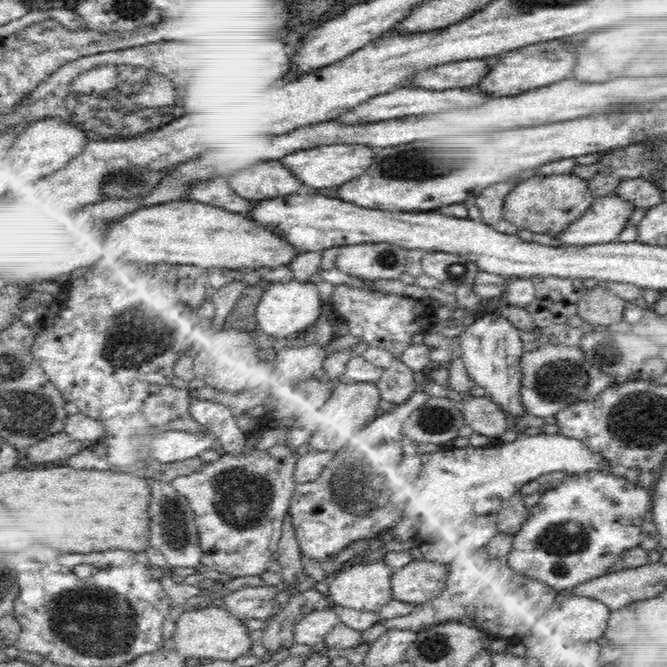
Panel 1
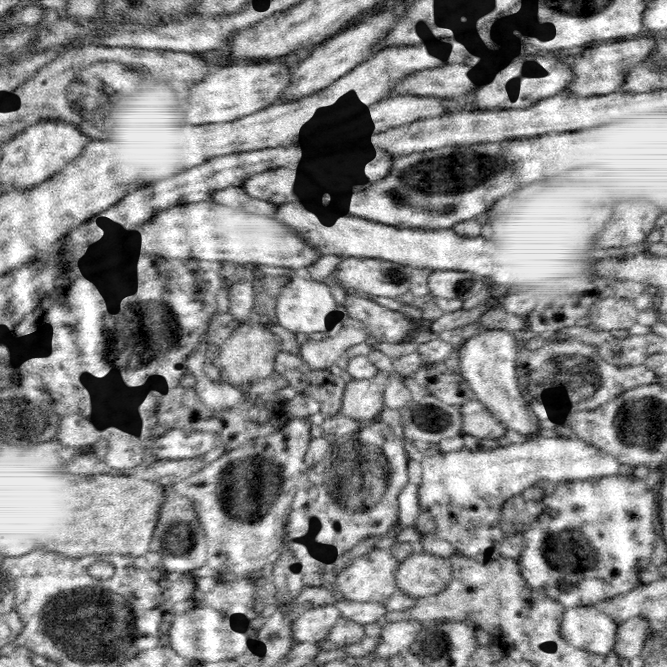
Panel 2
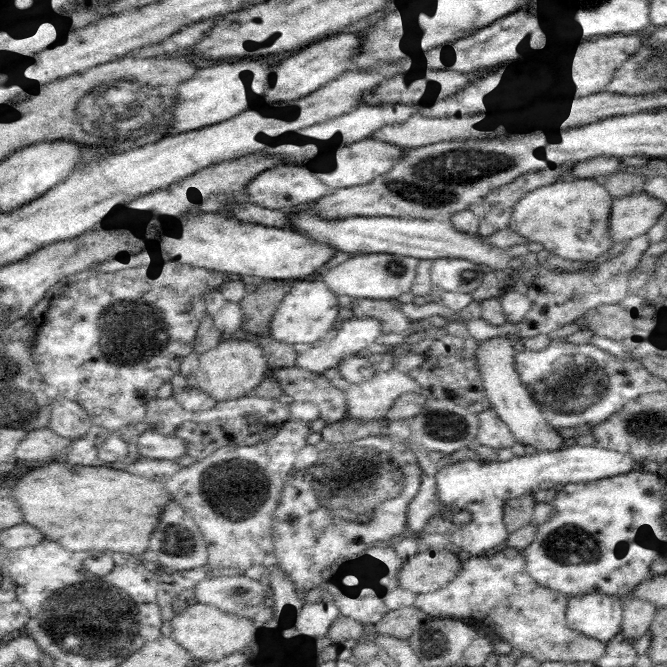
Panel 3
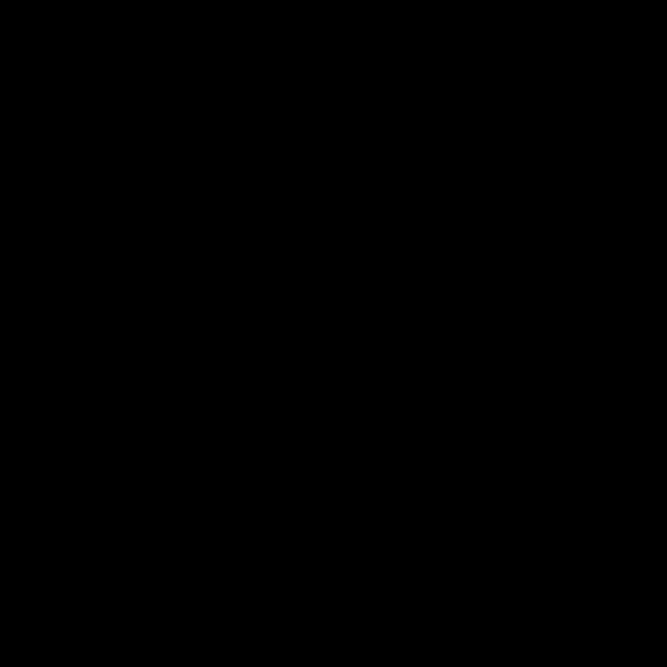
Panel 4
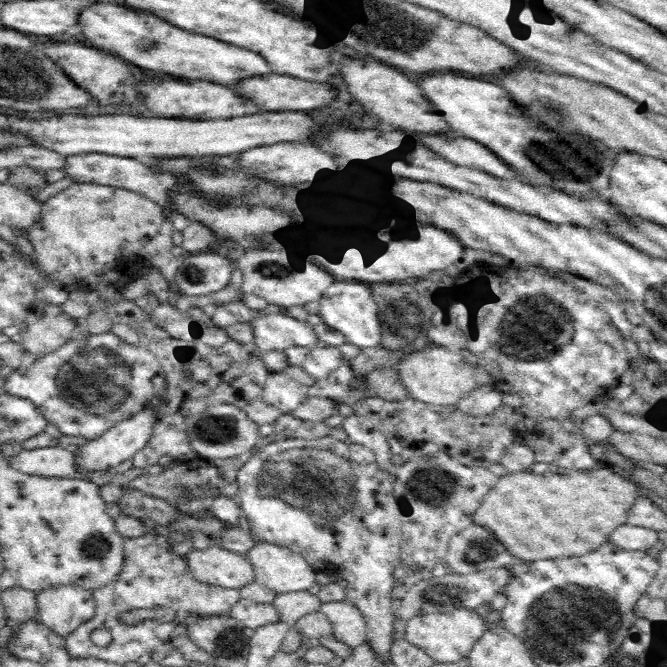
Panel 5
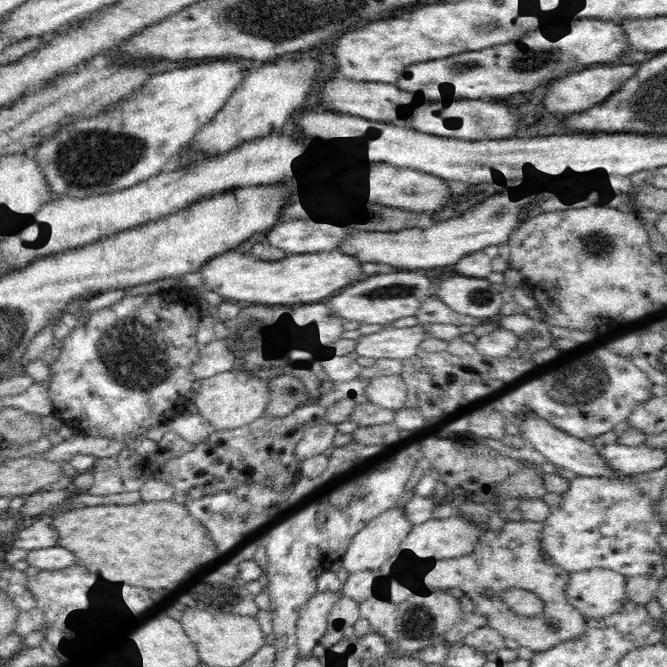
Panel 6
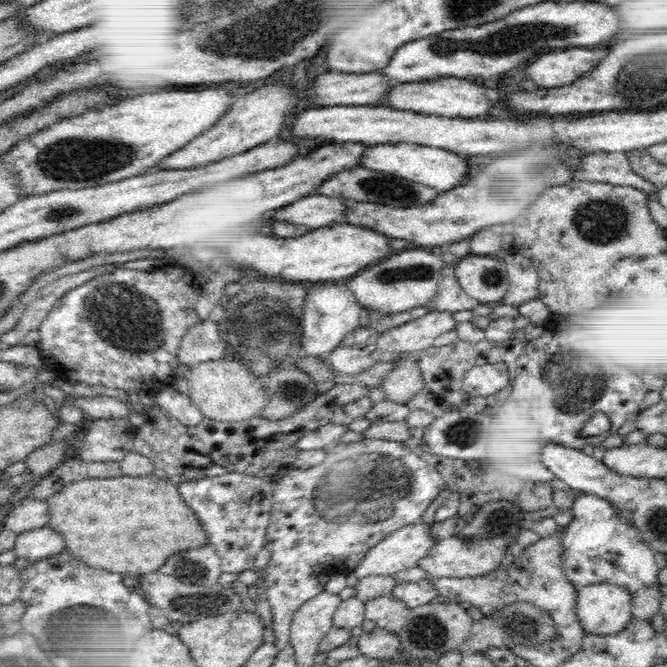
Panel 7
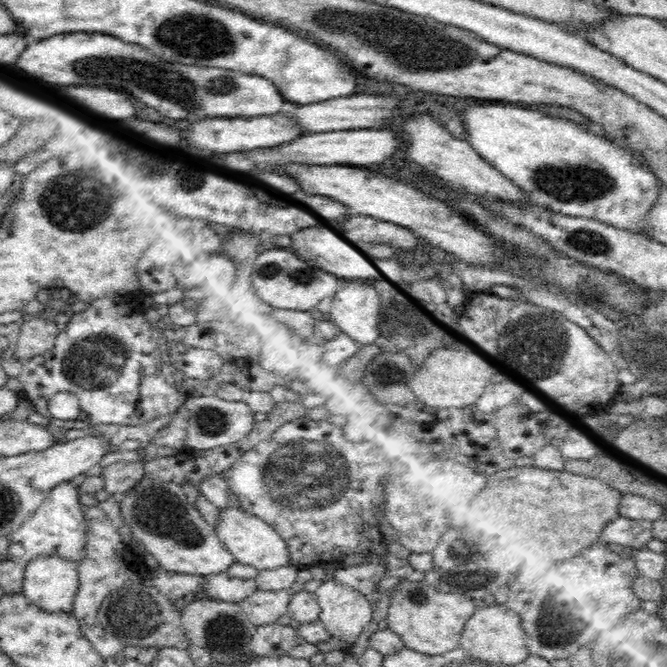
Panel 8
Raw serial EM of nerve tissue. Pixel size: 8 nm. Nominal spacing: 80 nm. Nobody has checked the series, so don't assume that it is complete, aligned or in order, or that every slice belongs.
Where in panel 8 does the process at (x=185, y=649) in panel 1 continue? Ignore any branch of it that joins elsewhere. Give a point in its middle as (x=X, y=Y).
(x=431, y=623)

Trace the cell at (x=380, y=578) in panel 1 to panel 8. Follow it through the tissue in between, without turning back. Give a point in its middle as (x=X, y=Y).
(x=252, y=541)

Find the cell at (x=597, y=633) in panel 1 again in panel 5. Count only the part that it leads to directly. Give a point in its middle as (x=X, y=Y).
(x=62, y=609)

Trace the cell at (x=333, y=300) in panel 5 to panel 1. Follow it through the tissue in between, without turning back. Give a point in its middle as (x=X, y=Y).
(x=285, y=307)

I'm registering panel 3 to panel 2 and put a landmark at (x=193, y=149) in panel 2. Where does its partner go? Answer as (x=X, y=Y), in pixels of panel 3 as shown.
(x=192, y=152)

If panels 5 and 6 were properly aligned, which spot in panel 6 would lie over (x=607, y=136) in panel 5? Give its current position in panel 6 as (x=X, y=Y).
(x=58, y=128)

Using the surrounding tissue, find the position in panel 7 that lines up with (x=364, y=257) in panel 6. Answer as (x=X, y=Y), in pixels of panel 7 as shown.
(x=382, y=231)

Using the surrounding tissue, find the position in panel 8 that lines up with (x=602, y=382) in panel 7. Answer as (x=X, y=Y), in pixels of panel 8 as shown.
(x=63, y=365)

